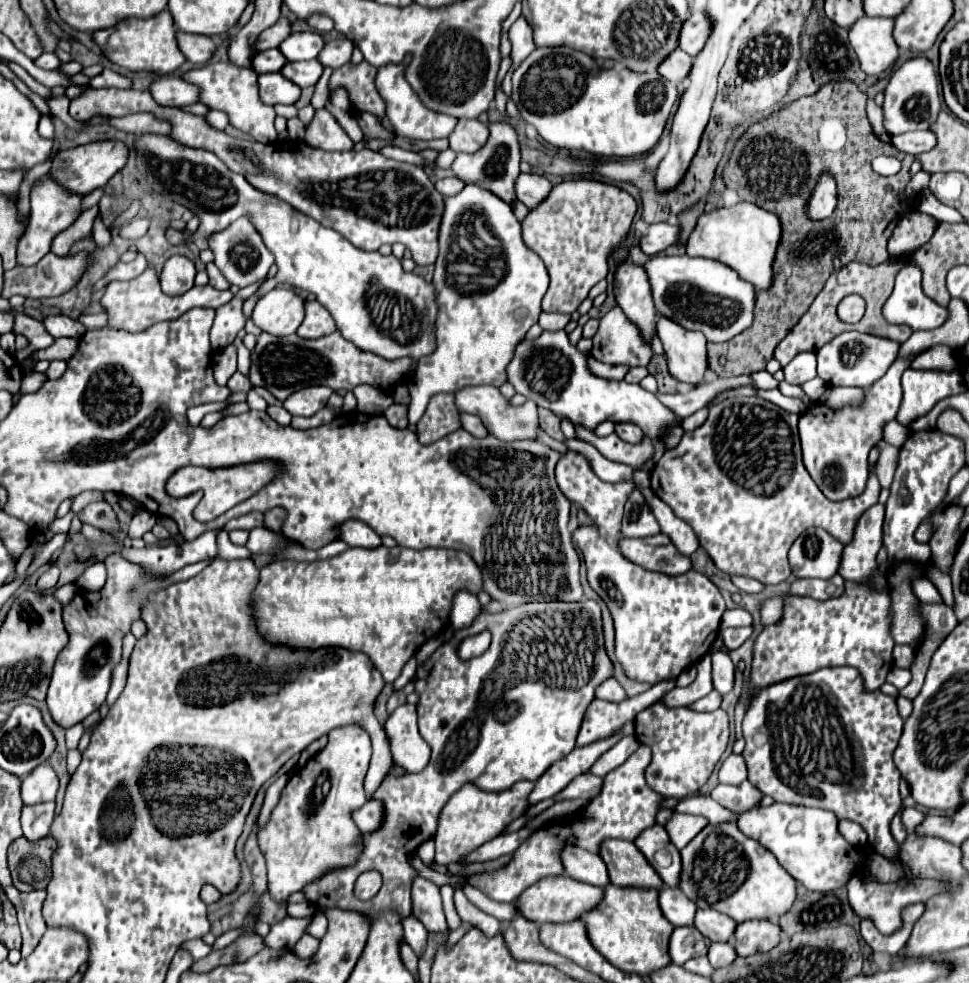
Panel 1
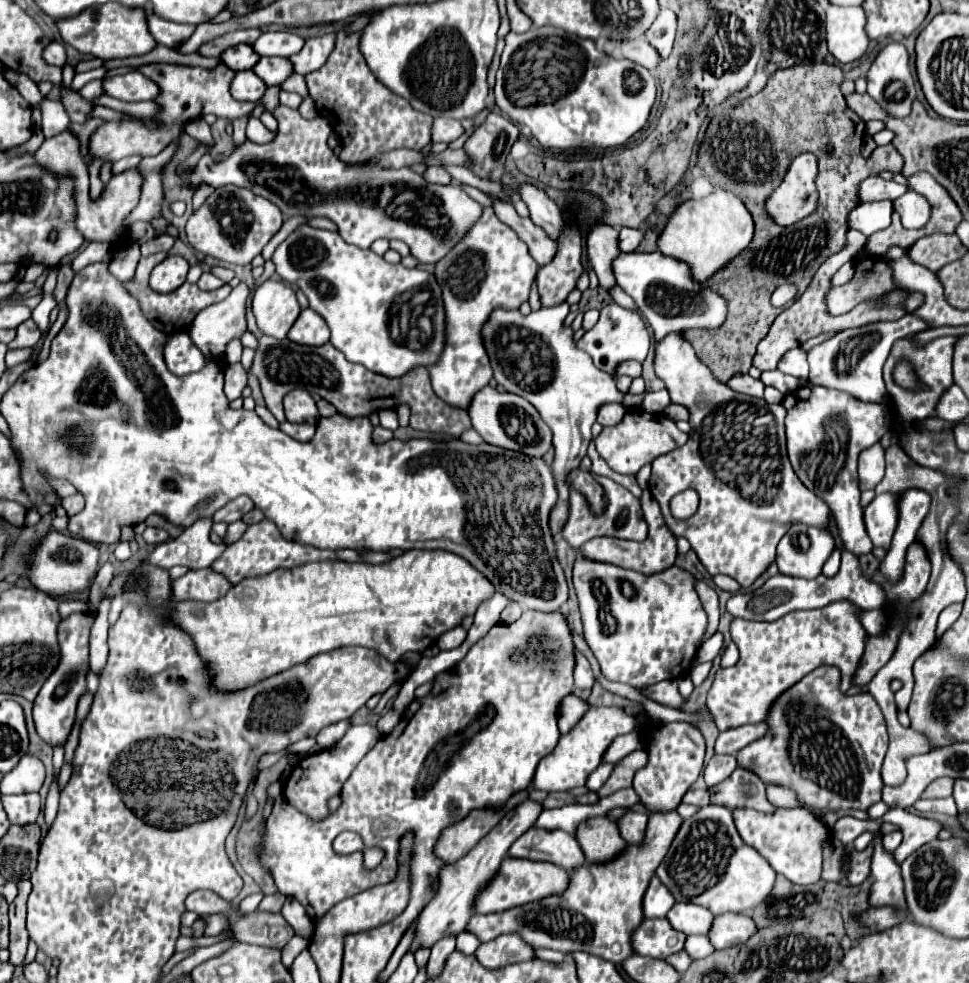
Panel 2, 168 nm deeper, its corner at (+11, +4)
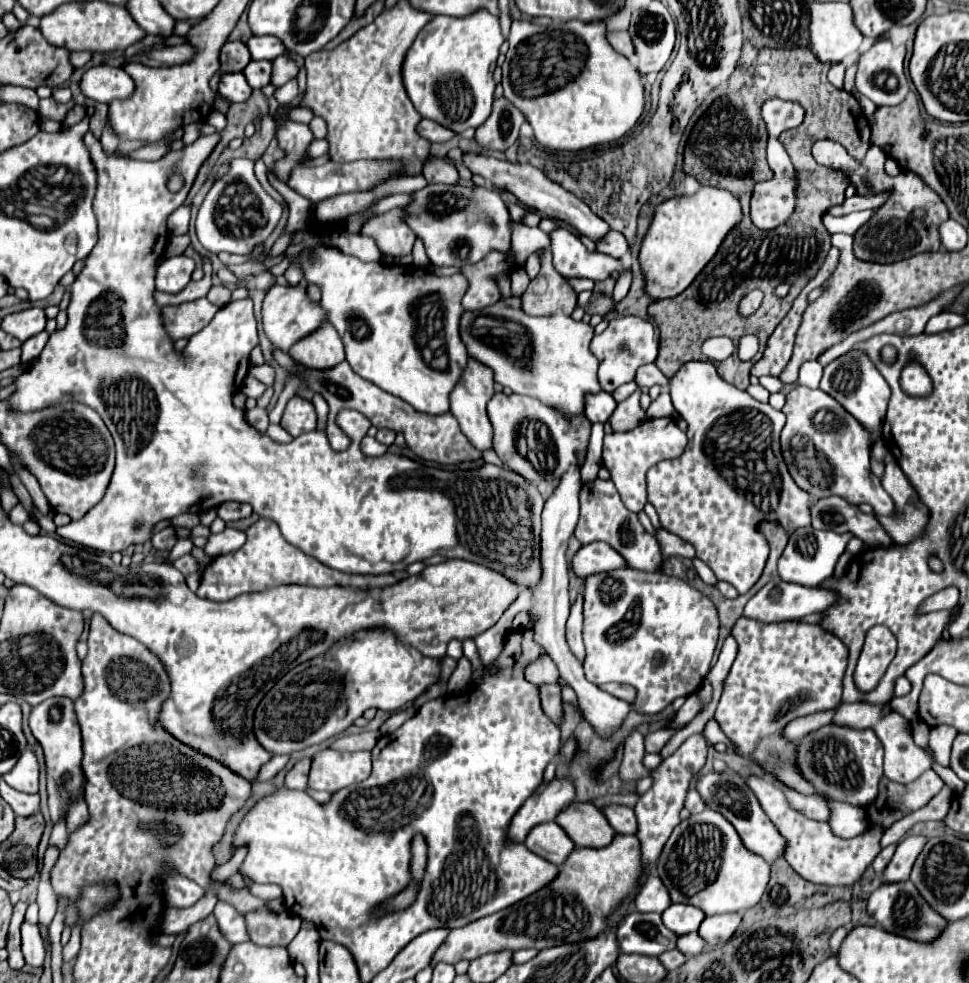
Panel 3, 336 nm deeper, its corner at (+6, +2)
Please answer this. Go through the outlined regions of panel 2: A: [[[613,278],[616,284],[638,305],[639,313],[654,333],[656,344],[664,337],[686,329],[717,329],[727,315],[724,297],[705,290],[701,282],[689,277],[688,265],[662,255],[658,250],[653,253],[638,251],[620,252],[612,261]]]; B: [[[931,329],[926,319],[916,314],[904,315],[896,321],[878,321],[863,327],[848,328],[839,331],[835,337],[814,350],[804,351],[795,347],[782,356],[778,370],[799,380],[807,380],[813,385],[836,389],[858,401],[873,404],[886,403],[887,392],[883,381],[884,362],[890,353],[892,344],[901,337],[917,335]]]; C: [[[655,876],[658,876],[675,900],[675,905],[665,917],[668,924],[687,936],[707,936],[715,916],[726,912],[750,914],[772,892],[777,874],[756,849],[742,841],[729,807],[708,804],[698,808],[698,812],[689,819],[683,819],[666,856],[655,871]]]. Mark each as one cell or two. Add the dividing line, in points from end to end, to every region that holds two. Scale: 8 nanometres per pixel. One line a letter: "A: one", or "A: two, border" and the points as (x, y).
A: one
B: two, border (807, 352), (808, 366), (808, 380)
C: two, border (675, 902), (687, 901), (700, 904), (715, 915)

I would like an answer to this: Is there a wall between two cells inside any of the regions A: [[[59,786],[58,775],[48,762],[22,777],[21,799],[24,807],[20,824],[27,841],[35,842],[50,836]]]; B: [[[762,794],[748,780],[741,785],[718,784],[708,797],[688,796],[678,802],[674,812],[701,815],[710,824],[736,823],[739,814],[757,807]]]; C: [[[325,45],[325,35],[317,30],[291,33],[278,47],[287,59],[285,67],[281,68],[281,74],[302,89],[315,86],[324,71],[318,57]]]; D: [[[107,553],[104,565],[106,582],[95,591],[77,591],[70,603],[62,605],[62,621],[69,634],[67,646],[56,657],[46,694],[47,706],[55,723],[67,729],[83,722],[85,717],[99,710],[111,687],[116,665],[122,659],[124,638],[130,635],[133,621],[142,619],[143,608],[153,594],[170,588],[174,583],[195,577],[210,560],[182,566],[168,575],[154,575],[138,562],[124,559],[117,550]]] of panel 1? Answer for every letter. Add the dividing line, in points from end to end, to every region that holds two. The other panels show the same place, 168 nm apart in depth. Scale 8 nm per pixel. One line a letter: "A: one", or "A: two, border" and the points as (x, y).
A: two, border (54, 802), (38, 802), (24, 806)
B: two, border (709, 796), (722, 806), (738, 814)
C: two, border (317, 59), (310, 58), (287, 62)
D: one

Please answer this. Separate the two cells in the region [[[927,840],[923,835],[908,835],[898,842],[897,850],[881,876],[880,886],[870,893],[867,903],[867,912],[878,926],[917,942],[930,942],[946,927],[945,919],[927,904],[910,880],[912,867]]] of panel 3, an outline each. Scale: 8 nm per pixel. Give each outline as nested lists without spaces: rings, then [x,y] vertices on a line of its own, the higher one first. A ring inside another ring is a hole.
[[[908,835],[898,842],[893,858],[887,864],[881,876],[882,882],[897,883],[910,880],[912,867],[917,856],[927,844],[927,837],[923,835]]]
[[[911,880],[897,883],[881,881],[880,886],[870,893],[867,912],[872,919],[876,920],[876,924],[885,931],[903,935],[908,939],[915,939],[917,942],[930,942],[946,927],[945,919],[942,919],[941,915],[938,915],[927,904],[927,901],[921,897],[919,890],[915,888]]]

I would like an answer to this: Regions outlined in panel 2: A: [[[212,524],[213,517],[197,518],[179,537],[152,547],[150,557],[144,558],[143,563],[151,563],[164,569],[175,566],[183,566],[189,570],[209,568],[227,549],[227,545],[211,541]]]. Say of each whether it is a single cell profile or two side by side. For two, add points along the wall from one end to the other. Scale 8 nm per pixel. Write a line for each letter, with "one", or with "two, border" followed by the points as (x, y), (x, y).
A: one

